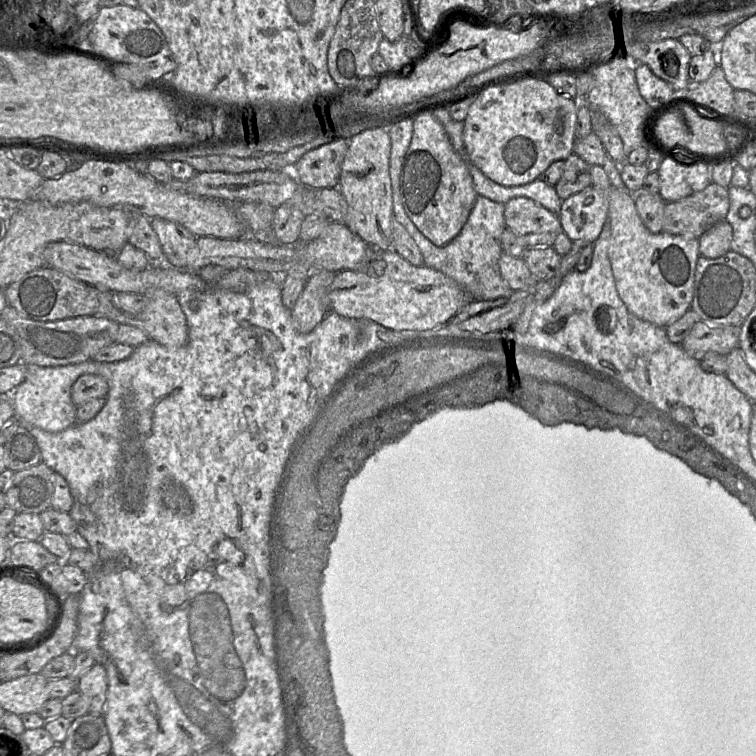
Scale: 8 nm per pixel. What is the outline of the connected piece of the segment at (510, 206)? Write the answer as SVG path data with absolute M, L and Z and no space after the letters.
M527 197L512 198L504 203L504 220L506 228L511 229L520 243L528 247L552 247L556 236L562 231L558 215Z

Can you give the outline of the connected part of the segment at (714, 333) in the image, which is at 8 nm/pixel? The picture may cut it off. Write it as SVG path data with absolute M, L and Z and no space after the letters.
M698 321L680 344L694 359L701 360L706 353L727 355L739 345L740 327L712 326Z

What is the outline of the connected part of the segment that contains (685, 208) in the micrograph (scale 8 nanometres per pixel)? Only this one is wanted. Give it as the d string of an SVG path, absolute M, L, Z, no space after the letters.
M712 181L699 192L666 202L663 232L699 238L710 226L726 217L729 207L728 188Z

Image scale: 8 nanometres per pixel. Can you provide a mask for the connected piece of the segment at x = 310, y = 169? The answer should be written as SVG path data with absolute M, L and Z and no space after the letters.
M335 137L303 155L291 168L289 176L315 189L338 187L341 164L348 147L348 139Z

